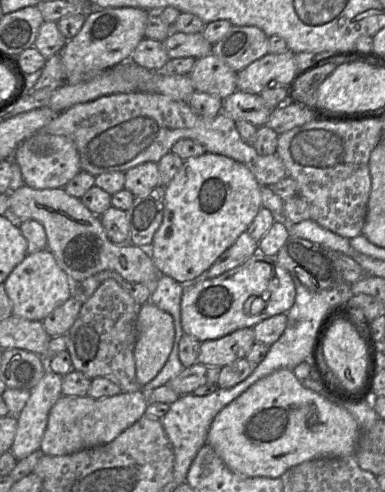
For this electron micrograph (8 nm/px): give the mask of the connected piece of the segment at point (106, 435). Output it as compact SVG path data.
M142 390L104 398L62 395L50 410L39 451L41 455L62 456L105 445L144 416L148 404Z

